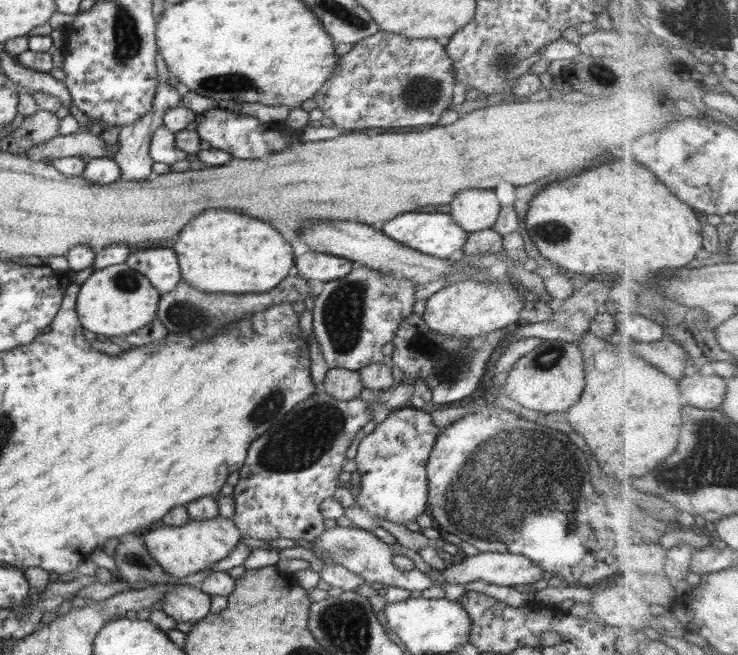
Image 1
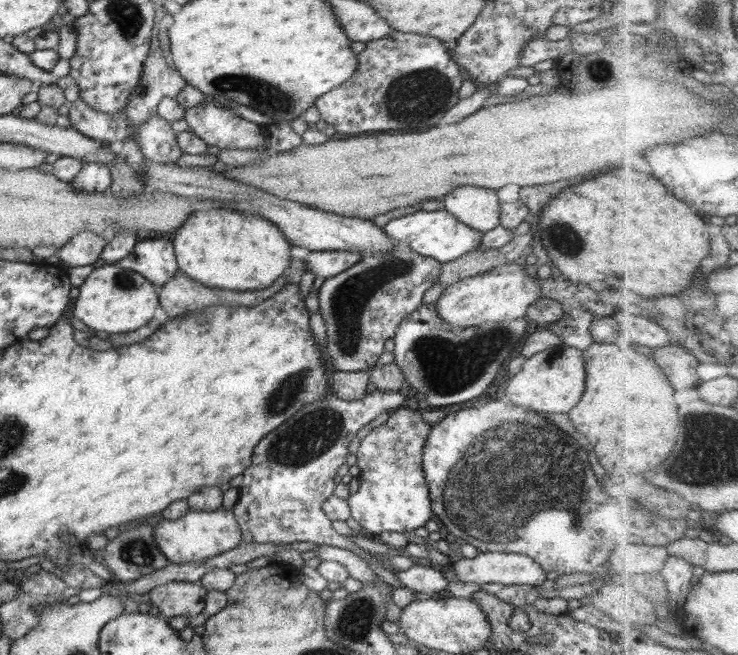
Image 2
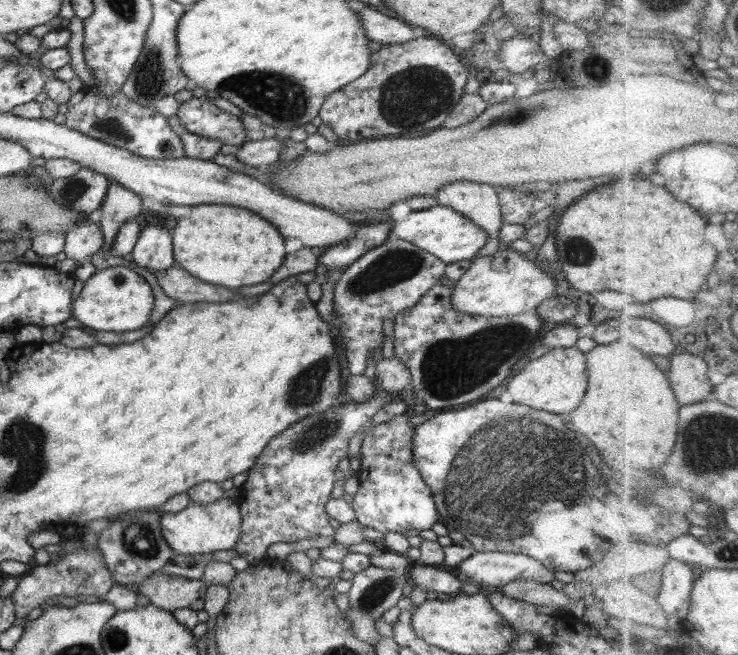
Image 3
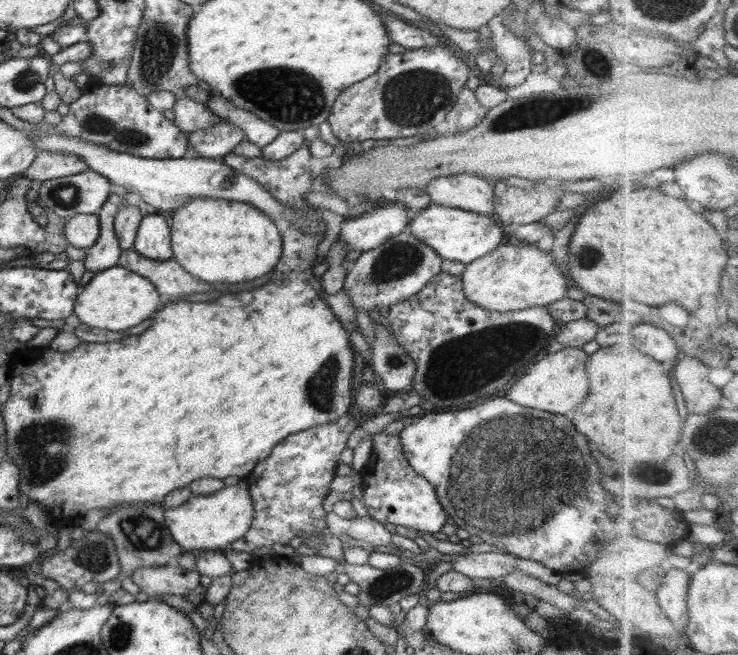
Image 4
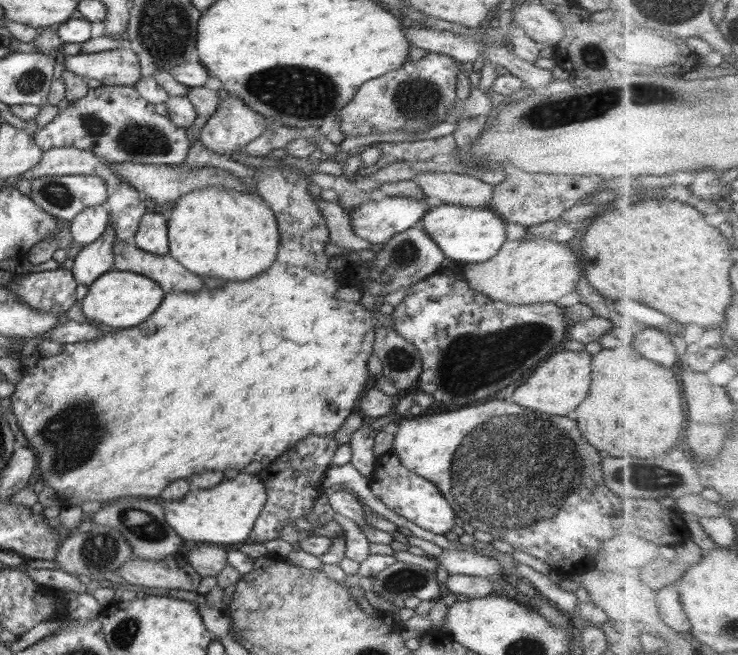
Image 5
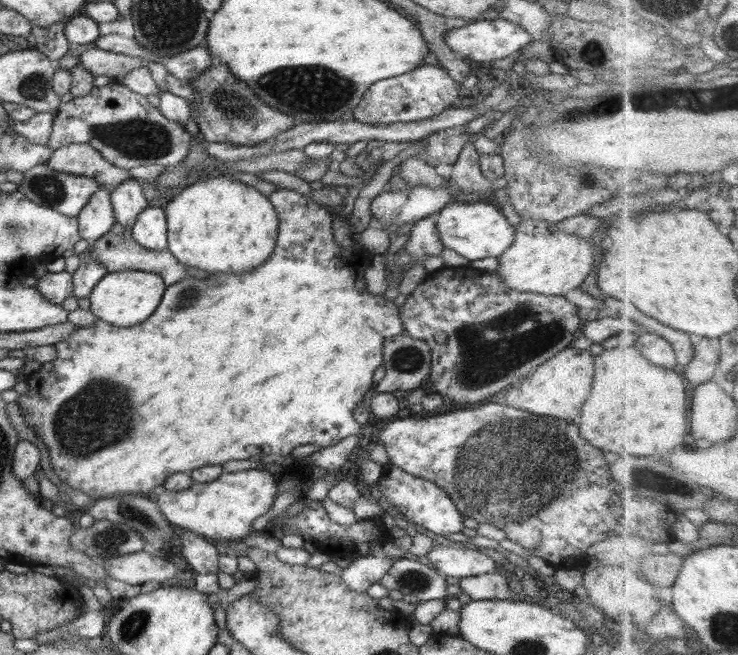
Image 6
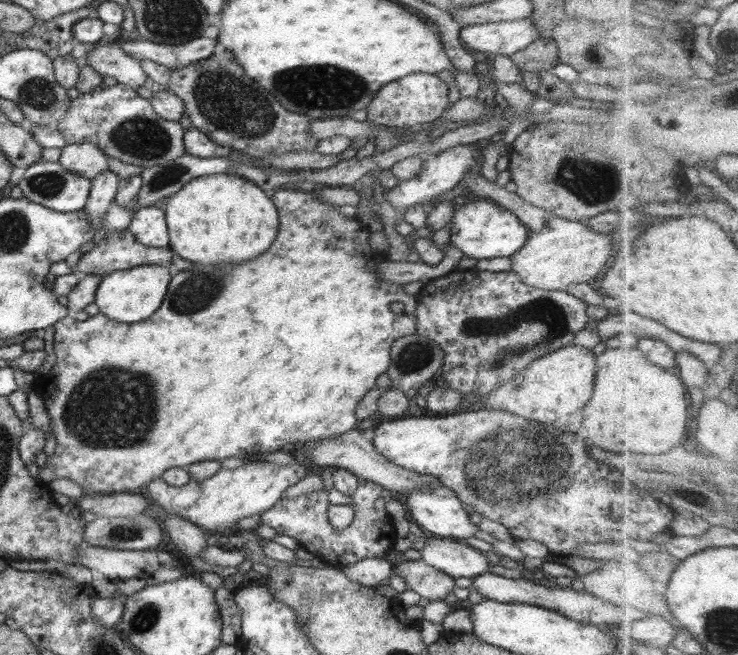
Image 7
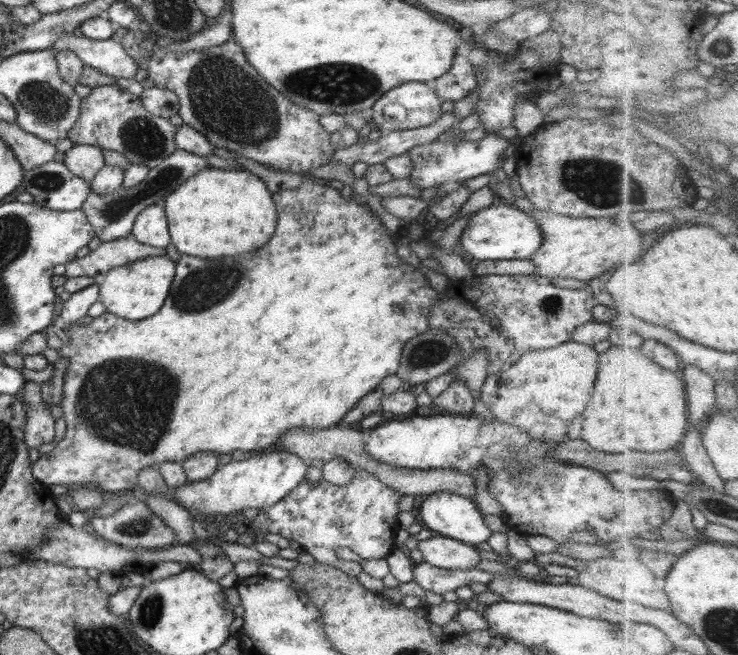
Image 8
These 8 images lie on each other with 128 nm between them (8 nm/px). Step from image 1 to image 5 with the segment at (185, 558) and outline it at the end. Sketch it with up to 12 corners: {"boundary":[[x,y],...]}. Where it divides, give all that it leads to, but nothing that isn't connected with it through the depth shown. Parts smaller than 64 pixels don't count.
{"boundary":[[257,474],[163,501],[190,545],[247,542],[266,502]]}

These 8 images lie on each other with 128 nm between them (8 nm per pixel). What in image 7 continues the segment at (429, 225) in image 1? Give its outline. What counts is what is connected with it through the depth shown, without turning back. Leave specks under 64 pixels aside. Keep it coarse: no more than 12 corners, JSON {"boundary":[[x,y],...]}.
{"boundary":[[489,199],[456,204],[450,241],[477,260],[510,258],[529,232]]}

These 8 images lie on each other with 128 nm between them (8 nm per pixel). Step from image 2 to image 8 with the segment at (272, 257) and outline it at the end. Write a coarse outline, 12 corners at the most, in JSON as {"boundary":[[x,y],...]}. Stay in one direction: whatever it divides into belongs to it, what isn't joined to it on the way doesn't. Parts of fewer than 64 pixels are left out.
{"boundary":[[209,166],[166,195],[180,255],[228,258],[276,230],[266,183]]}

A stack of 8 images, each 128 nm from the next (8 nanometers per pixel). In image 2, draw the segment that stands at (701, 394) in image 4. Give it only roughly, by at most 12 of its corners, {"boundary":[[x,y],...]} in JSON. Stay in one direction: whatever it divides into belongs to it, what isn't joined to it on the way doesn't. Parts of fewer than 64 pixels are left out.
{"boundary":[[672,344],[649,353],[677,390],[702,384],[702,362]]}

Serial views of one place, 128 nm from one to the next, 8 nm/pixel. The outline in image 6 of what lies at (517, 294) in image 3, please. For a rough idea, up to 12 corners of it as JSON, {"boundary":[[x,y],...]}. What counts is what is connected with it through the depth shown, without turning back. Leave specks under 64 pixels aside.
{"boundary":[[524,218],[496,275],[509,290],[564,296],[598,263],[589,240]]}

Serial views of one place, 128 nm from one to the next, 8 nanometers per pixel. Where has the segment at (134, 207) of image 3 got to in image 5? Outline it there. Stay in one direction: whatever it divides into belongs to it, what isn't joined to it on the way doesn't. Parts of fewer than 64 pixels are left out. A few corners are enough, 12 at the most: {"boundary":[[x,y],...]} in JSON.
{"boundary":[[108,223],[98,241],[84,245],[71,272],[90,286],[114,269],[115,230]]}

